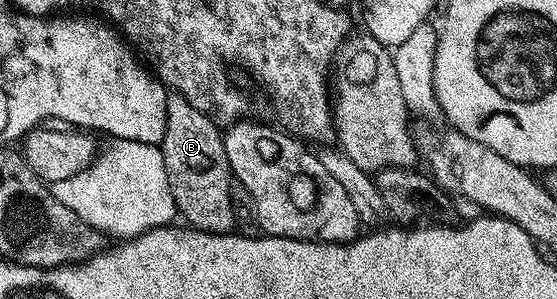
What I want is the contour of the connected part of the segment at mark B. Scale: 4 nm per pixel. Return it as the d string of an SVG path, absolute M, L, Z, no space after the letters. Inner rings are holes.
M178 94L167 97L167 121L161 145L165 158L165 174L169 174L169 190L175 199L175 210L198 232L231 234L235 228L235 208L231 205L233 177L225 154L223 132L197 106Z

